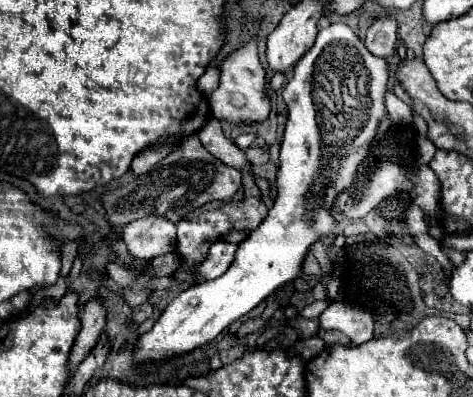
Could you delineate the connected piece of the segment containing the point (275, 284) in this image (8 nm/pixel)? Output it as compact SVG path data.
M337 22L319 30L315 44L299 58L283 90L283 98L289 108L289 120L285 126L285 136L279 156L281 166L277 172L275 206L269 210L261 226L253 230L245 242L239 244L235 260L231 262L229 270L223 276L215 280L199 282L183 290L163 310L157 324L135 342L135 350L133 350L135 374L153 374L167 360L193 352L195 348L203 348L205 344L213 342L235 320L247 316L247 312L257 308L267 296L271 296L285 282L291 282L301 276L301 264L311 244L321 240L323 236L329 236L337 226L331 214L333 210L331 202L339 192L351 186L353 176L369 156L375 130L379 126L379 120L385 116L383 96L387 92L387 82L389 82L387 62L383 58L373 56L347 24Z

